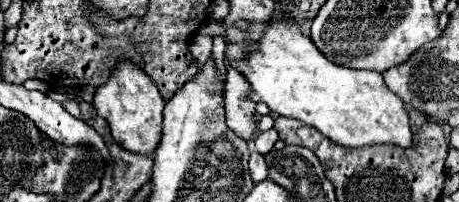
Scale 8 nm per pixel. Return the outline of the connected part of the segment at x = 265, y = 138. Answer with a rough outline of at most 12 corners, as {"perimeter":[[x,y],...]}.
{"perimeter":[[275,129],[263,131],[253,139],[261,155],[273,149]]}

